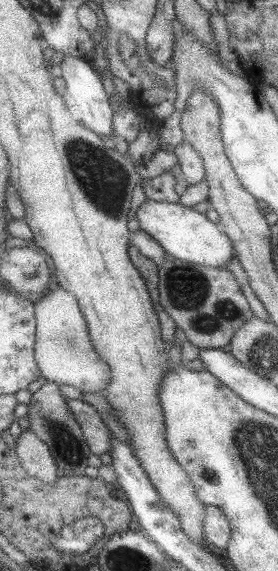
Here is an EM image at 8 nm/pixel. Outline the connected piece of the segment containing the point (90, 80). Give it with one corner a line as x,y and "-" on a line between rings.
63,54
63,59
59,64
62,70
62,78
66,79
66,96
64,102
68,104
70,114
82,122
86,128
94,130
96,134
108,136
108,138
115,134
113,118
115,117
115,109
111,97
108,92
104,90
102,84
102,74
94,69
90,61
85,58
74,58
70,54

